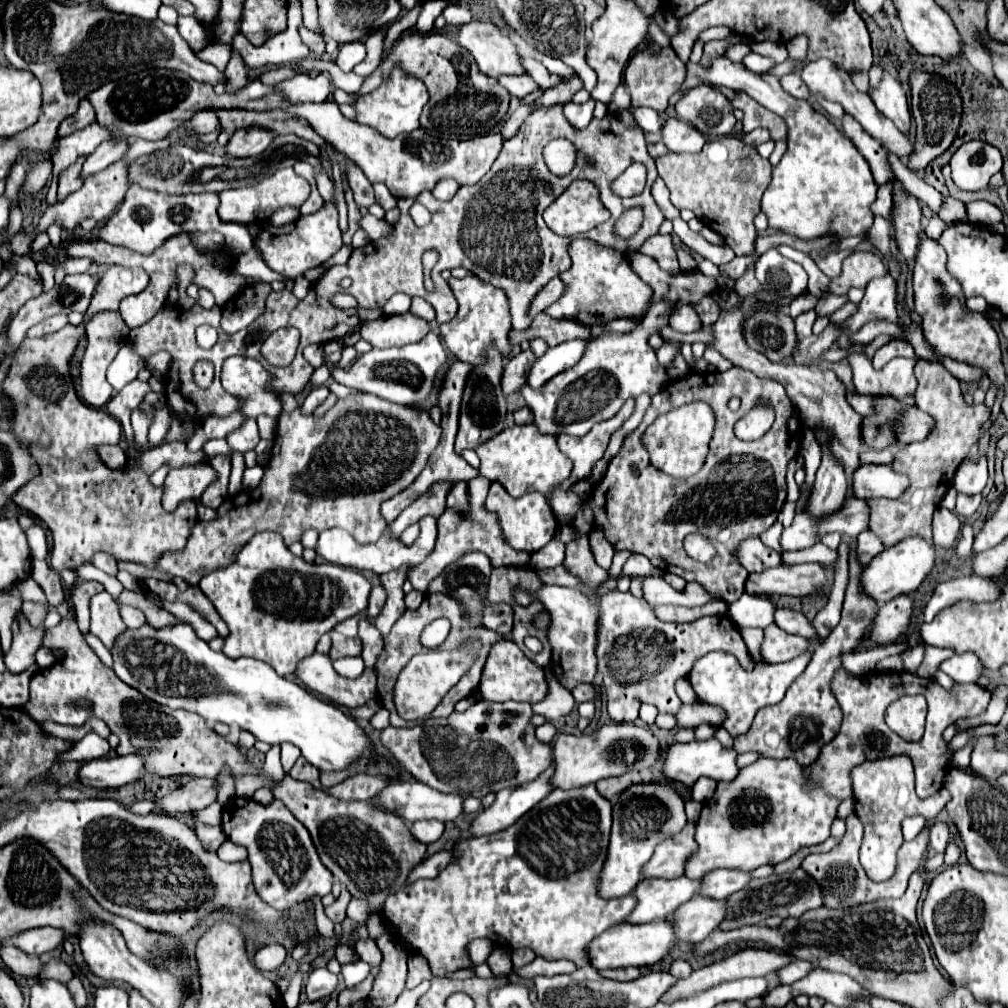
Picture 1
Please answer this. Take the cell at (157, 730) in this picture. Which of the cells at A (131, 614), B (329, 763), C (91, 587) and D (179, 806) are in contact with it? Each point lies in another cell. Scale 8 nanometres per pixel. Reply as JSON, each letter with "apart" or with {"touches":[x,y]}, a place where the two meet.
{"A":"apart","B":{"touches":[158,702]},"C":{"touches":[79,628]},"D":{"touches":[201,777]}}

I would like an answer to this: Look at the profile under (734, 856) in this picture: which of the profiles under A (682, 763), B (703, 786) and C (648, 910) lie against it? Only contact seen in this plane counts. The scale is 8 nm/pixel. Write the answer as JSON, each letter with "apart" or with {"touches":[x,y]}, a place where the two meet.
{"A":{"touches":[730,780]},"B":{"touches":[712,794]},"C":{"touches":[691,878]}}

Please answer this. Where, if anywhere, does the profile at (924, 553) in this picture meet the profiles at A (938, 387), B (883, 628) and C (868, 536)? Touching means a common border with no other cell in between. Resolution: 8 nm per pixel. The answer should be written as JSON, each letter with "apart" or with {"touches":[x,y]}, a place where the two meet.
{"A":{"touches":[910,536]},"B":{"touches":[894,596]},"C":{"touches":[874,556]}}

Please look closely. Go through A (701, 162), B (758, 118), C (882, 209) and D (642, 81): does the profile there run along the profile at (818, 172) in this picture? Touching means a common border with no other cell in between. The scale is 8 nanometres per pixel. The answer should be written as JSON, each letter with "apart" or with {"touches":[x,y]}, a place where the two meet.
{"A":{"touches":[766,188]},"B":{"touches":[766,109]},"C":{"touches":[873,202]},"D":{"touches":[682,78]}}

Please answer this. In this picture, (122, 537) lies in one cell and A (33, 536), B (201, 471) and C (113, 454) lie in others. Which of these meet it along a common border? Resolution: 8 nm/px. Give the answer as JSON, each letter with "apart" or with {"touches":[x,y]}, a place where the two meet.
{"A":{"touches":[44,527]},"B":{"touches":[177,507]},"C":{"touches":[103,461]}}

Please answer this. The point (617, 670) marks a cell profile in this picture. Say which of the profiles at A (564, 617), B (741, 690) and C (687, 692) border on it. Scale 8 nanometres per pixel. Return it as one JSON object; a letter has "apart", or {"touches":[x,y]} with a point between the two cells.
{"A":{"touches":[595,637]},"B":{"touches":[726,653]},"C":{"touches":[675,688]}}

